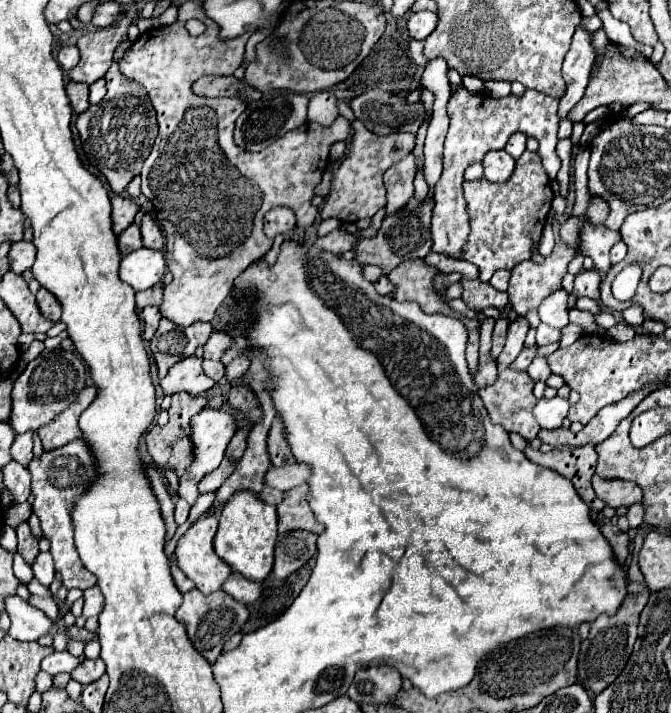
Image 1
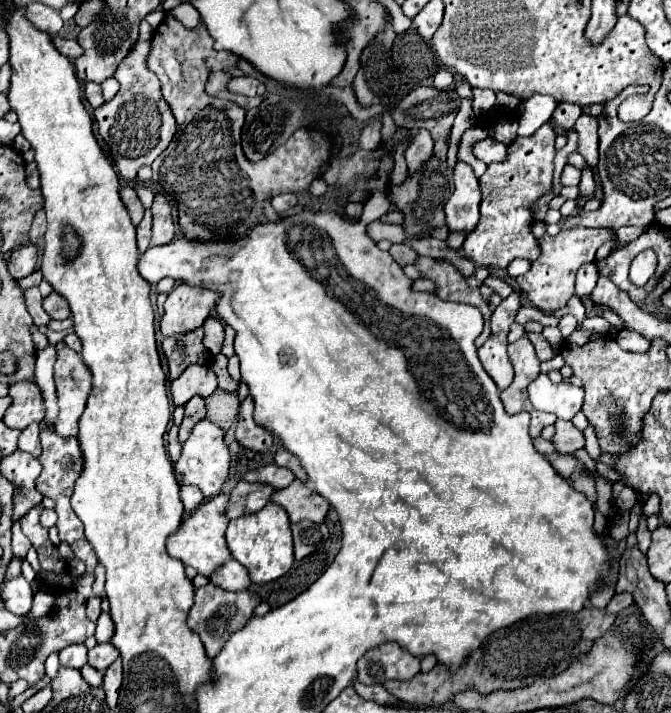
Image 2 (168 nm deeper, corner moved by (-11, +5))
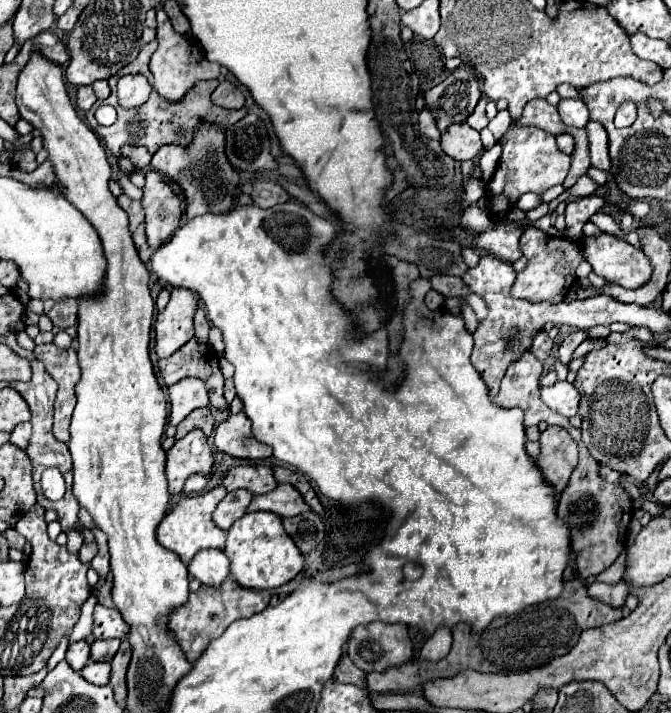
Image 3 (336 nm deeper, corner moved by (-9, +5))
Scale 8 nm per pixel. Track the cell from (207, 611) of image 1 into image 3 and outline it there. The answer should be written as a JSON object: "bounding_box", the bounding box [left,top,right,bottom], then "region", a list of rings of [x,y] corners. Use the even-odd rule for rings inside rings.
{"bounding_box":[168,581,270,661],"region":[[[230,581],[230,587],[218,587],[218,589],[210,589],[206,587],[206,603],[200,605],[200,607],[194,607],[192,605],[192,599],[188,601],[188,605],[180,607],[180,609],[174,609],[170,613],[170,621],[168,621],[168,627],[170,631],[174,633],[178,645],[182,647],[182,651],[186,653],[188,661],[198,661],[198,657],[204,653],[204,649],[208,647],[208,643],[216,637],[220,637],[226,627],[240,619],[240,617],[250,617],[258,611],[262,611],[266,605],[268,605],[268,599],[270,595],[268,593],[258,593],[254,589],[246,589],[246,587],[240,587],[238,583]]]}

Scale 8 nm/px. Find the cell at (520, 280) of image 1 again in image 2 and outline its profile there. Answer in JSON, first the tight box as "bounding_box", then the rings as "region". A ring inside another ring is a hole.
{"bounding_box":[516,227,616,313],"region":[[[580,227],[572,231],[560,231],[554,237],[550,235],[540,237],[538,239],[540,255],[532,263],[530,271],[516,279],[518,287],[526,293],[528,301],[542,313],[554,313],[556,309],[562,309],[566,301],[574,295],[574,279],[576,279],[576,271],[580,269],[580,265],[592,263],[598,247],[604,245],[612,237],[616,237],[614,229],[580,229]]]}

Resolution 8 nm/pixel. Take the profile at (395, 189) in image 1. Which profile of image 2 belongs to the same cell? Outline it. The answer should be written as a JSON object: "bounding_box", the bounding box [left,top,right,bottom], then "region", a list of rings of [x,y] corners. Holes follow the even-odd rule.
{"bounding_box":[406,129,434,171],"region":[[[420,129],[416,133],[416,137],[412,139],[408,151],[406,151],[406,161],[408,161],[408,171],[412,169],[420,169],[420,165],[424,161],[428,161],[428,157],[434,151],[434,141],[430,137],[430,133],[426,129]]]}

